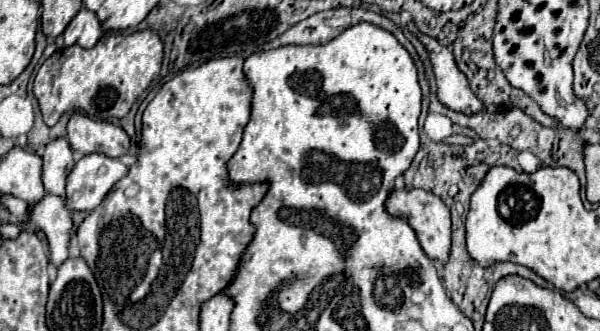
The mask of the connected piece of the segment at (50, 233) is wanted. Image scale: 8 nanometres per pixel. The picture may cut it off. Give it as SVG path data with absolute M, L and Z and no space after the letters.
M44 195L38 203L30 205L30 221L34 221L48 237L50 243L51 262L60 267L68 259L68 243L70 243L70 211L64 205L64 199L58 195Z

